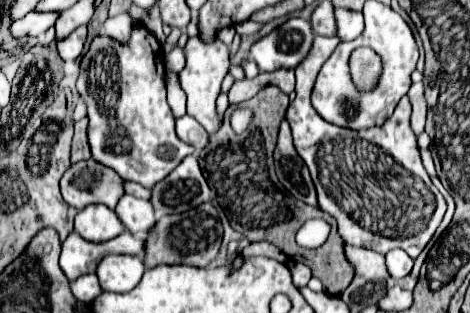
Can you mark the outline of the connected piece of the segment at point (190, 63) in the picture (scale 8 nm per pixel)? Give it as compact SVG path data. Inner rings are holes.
M192 37L184 47L184 55L186 67L180 71L180 87L188 97L188 115L194 117L208 133L216 133L222 127L222 119L216 111L216 99L222 89L222 79L230 67L228 47L220 39L216 39L214 45L204 45L198 37Z

